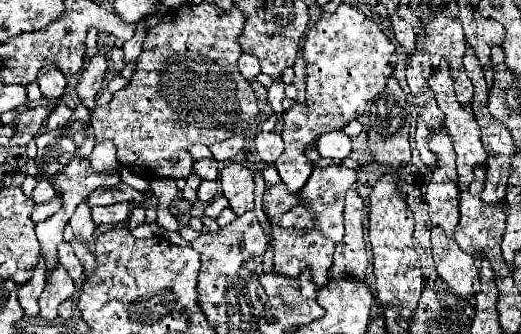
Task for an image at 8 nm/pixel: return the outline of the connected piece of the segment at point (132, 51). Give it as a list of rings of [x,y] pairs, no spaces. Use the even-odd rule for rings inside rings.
[[[139,21],[137,23],[137,33],[133,35],[133,39],[125,41],[125,45],[123,45],[123,51],[125,51],[123,61],[125,61],[125,65],[133,63],[139,57],[139,53],[143,51],[143,39],[145,39],[145,21]]]

